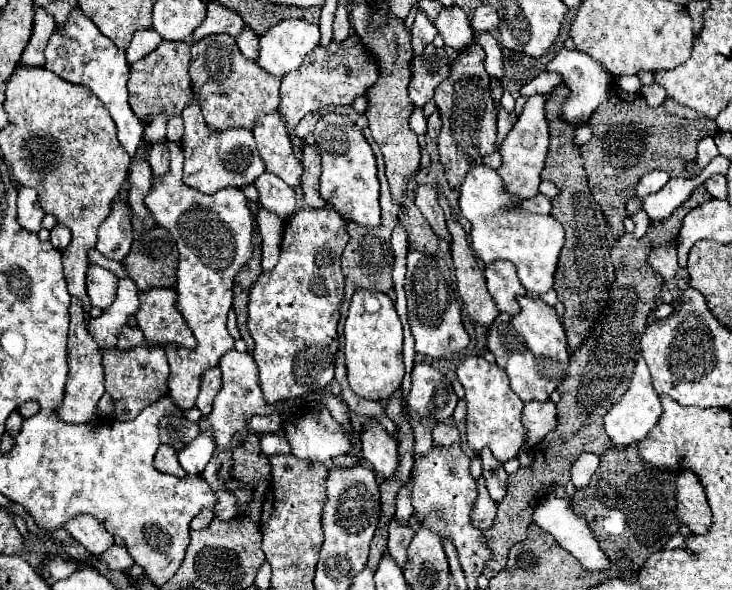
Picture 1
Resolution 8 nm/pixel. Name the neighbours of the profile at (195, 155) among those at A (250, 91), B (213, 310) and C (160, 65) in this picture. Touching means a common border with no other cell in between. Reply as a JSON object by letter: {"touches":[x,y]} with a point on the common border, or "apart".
{"A":{"touches":[207,126]},"B":{"touches":[194,187]},"C":{"touches":[187,105]}}

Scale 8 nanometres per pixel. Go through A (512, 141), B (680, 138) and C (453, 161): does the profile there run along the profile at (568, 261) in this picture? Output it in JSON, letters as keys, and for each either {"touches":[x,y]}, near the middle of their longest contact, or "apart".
{"A":{"touches":[548,136]},"B":{"touches":[590,189]},"C":"apart"}

